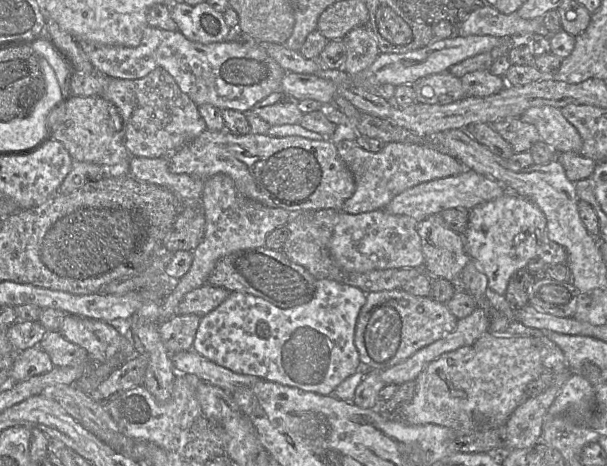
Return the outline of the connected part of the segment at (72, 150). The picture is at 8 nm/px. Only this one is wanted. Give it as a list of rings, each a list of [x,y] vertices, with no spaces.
[[[69,94],[63,101],[65,115],[54,130],[54,139],[59,141],[75,162],[92,162],[100,165],[129,165],[133,158],[124,144],[125,124],[121,129],[111,127],[110,108],[115,106],[101,96],[76,96]]]

